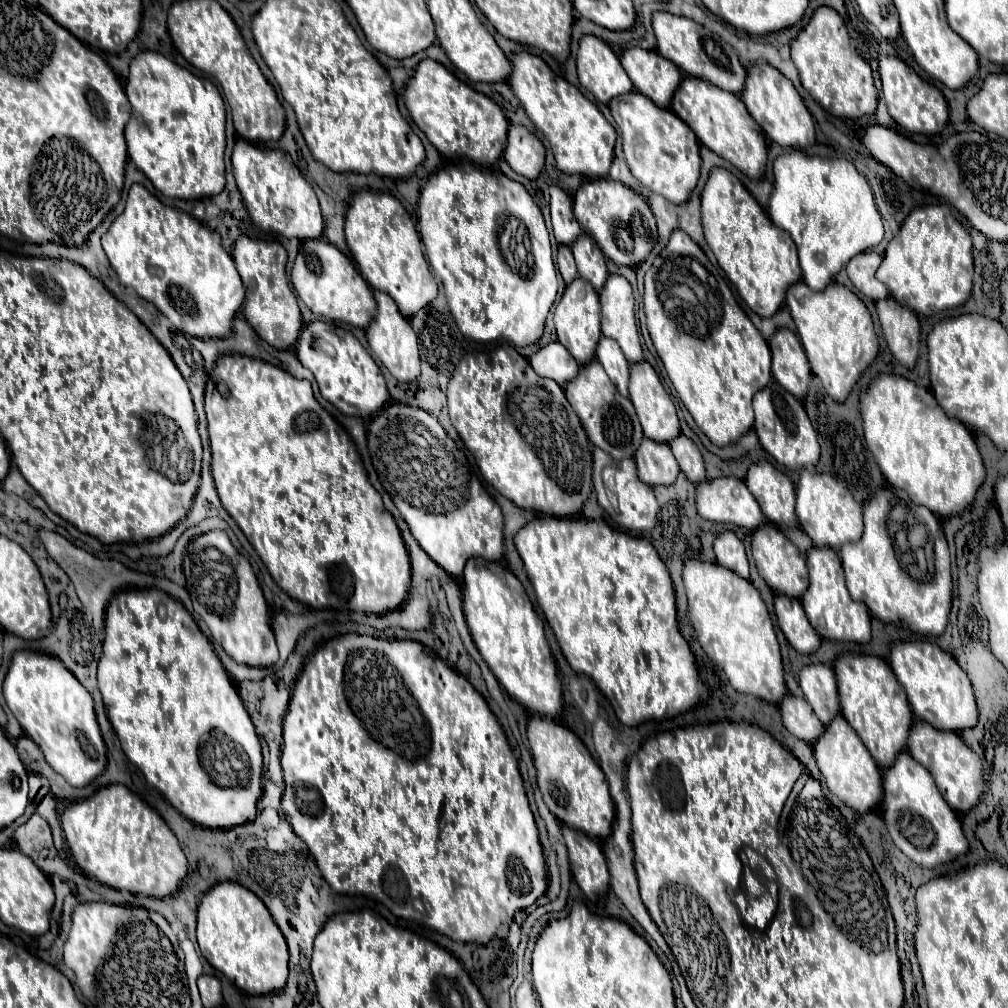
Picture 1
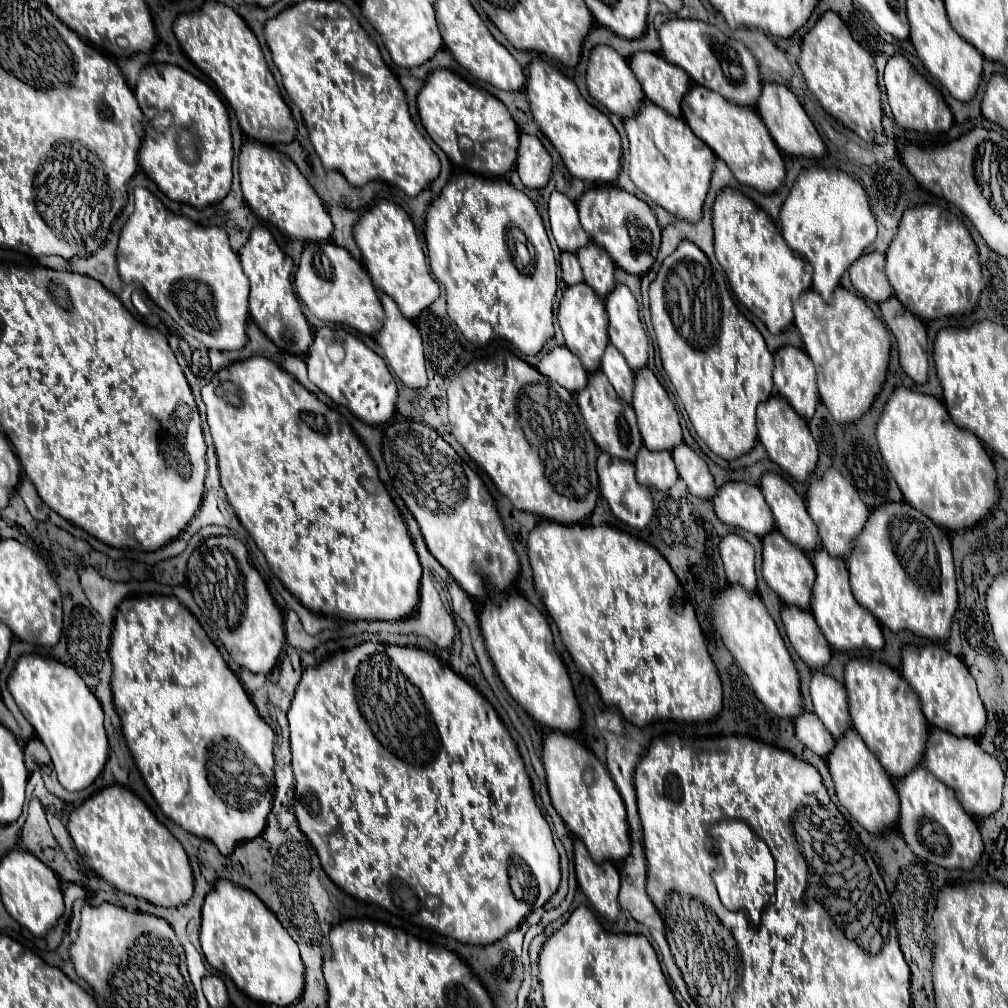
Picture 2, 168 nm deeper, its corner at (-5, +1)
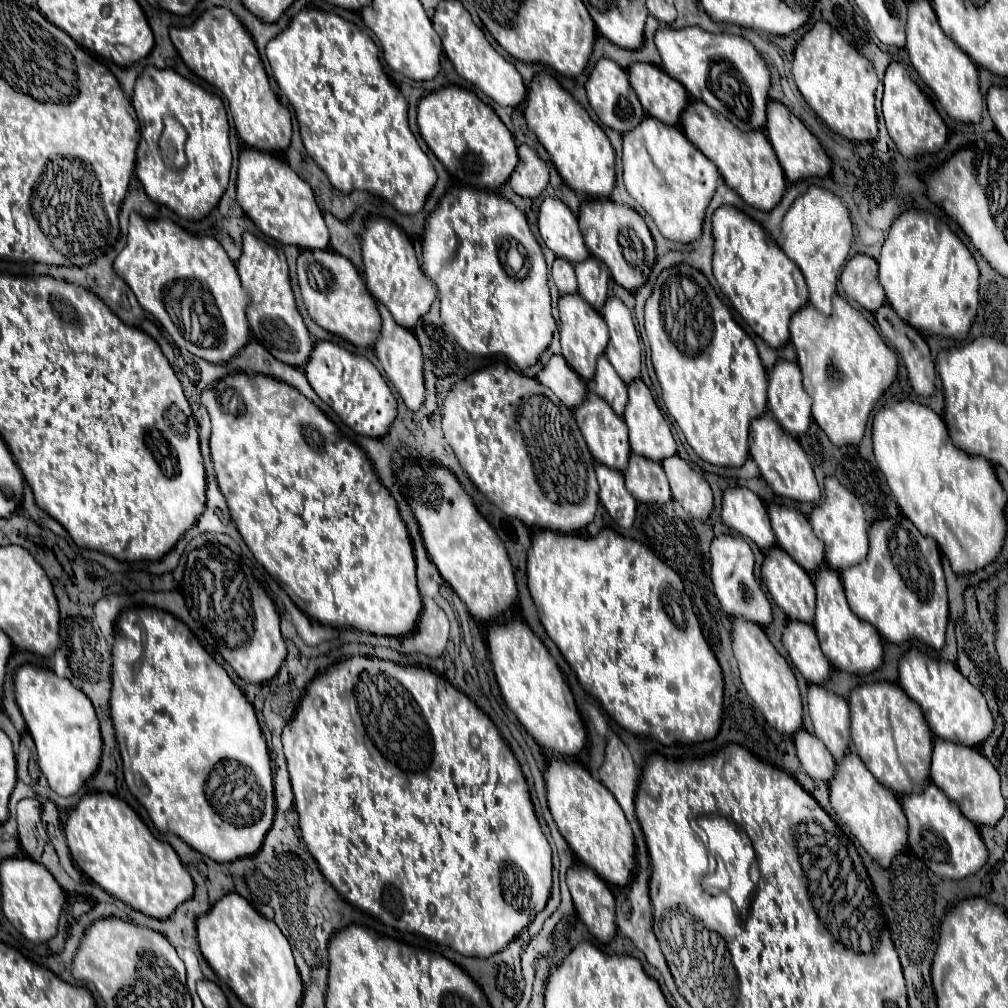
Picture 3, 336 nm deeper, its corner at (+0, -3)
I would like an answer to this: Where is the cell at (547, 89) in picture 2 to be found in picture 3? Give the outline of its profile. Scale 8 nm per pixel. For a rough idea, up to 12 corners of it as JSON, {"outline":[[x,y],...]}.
{"outline":[[541,71],[523,107],[573,189],[609,197],[615,151],[603,129]]}

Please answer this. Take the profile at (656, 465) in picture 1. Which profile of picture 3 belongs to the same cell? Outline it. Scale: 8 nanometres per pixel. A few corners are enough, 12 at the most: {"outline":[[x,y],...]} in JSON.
{"outline":[[629,457],[625,481],[641,503],[669,503],[661,463]]}

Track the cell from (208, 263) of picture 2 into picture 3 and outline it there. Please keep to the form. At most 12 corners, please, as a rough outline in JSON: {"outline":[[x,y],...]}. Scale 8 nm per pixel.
{"outline":[[133,211],[115,273],[181,349],[247,343],[215,237]]}

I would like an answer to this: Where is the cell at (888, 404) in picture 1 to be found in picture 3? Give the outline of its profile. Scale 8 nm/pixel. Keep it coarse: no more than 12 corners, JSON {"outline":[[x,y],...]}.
{"outline":[[929,407],[873,419],[903,515],[977,571],[1001,551],[1007,495]]}

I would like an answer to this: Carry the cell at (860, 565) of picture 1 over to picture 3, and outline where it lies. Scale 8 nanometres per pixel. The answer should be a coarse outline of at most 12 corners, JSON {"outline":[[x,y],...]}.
{"outline":[[905,515],[841,579],[889,643],[945,645],[941,553]]}

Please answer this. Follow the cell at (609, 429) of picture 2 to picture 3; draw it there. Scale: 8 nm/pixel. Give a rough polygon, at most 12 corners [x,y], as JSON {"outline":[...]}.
{"outline":[[597,393],[575,409],[591,455],[625,471],[631,455],[623,417]]}

